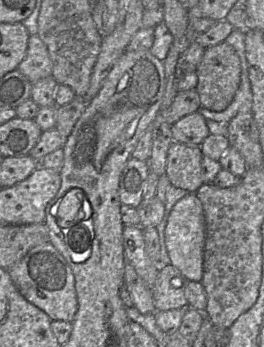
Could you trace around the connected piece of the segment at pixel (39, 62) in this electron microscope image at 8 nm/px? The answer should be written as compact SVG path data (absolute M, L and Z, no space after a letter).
M30 35L25 58L17 69L33 84L52 75L52 62L45 43L37 35Z

